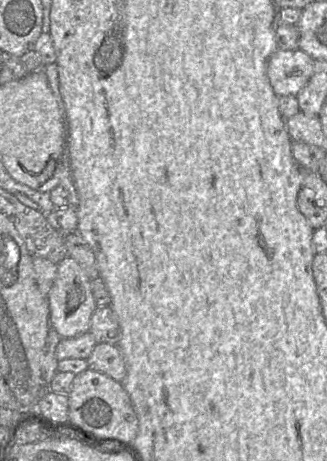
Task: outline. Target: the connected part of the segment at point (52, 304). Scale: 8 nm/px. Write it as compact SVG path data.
M68 255L58 263L57 277L48 294L48 306L50 325L61 338L77 337L89 331L90 319L96 309L90 279Z

